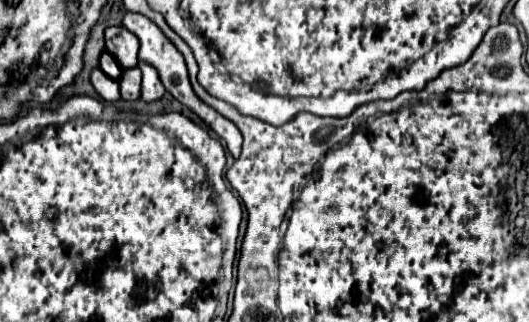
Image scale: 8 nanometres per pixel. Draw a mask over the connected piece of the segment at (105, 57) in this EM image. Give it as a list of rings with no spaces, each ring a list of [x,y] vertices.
[[[102,51],[102,55],[100,55],[100,69],[102,69],[108,77],[112,77],[112,79],[118,79],[120,73],[122,73],[120,65],[116,63],[116,59],[114,59],[108,51]]]

